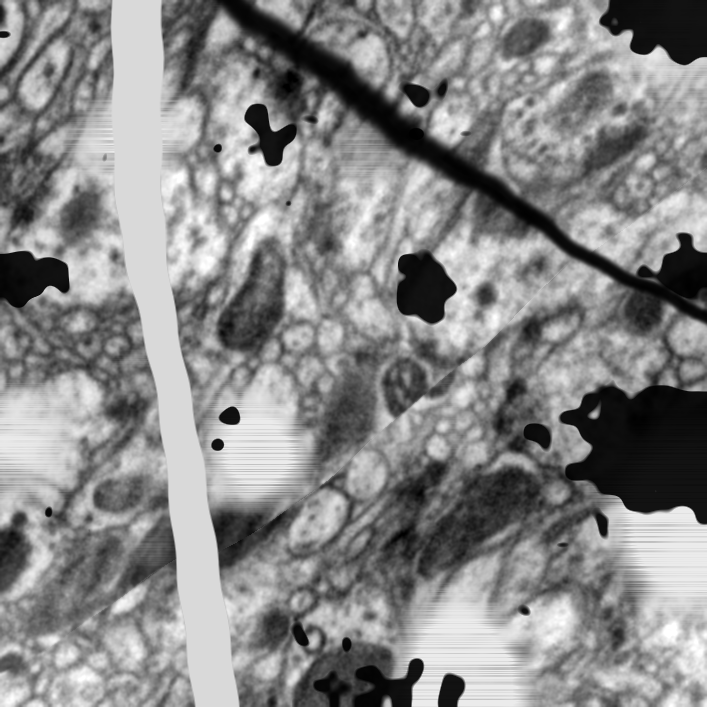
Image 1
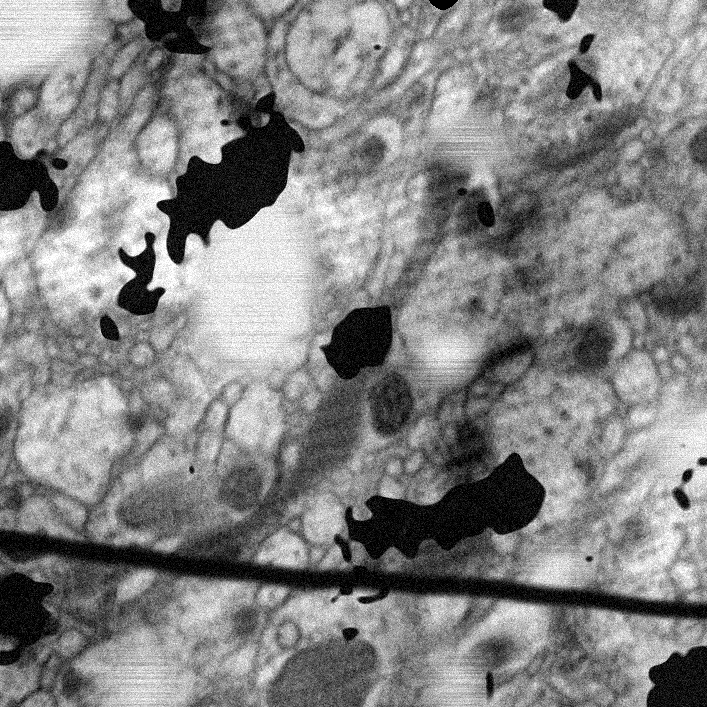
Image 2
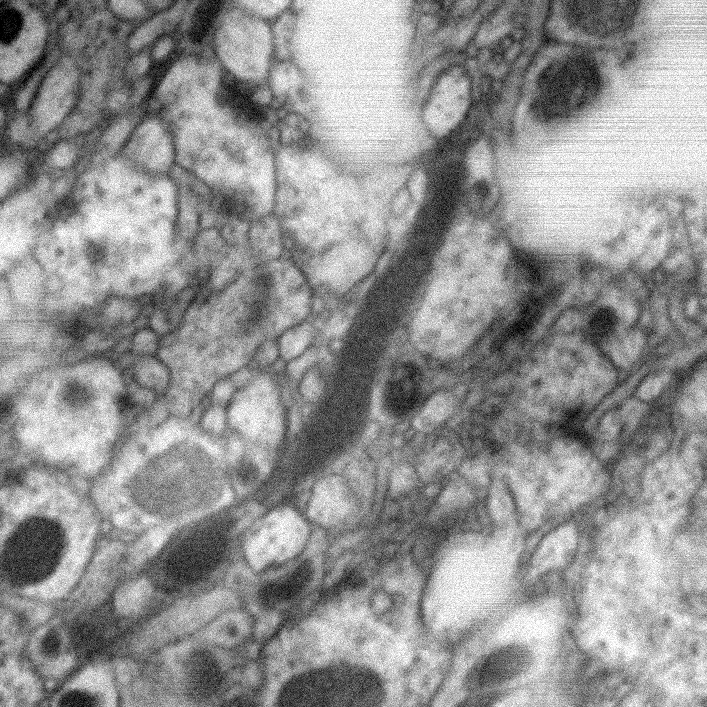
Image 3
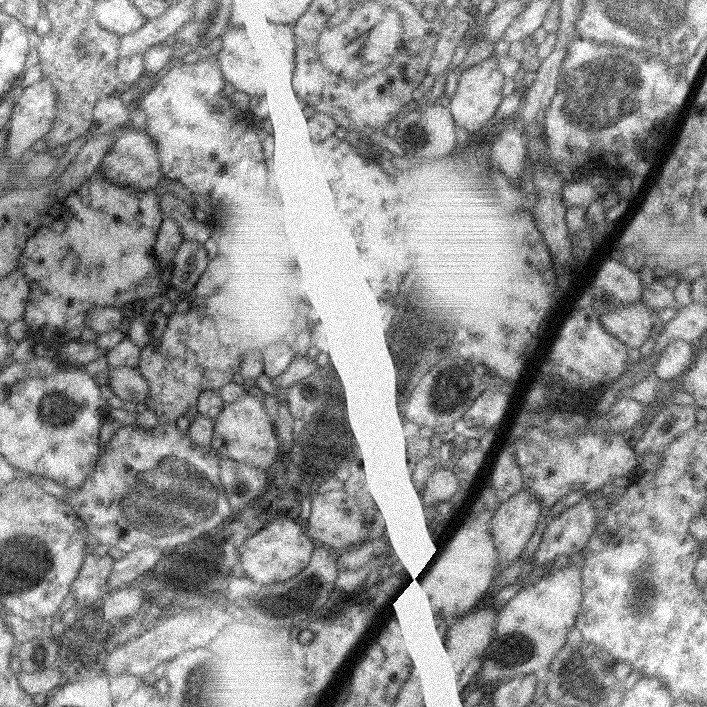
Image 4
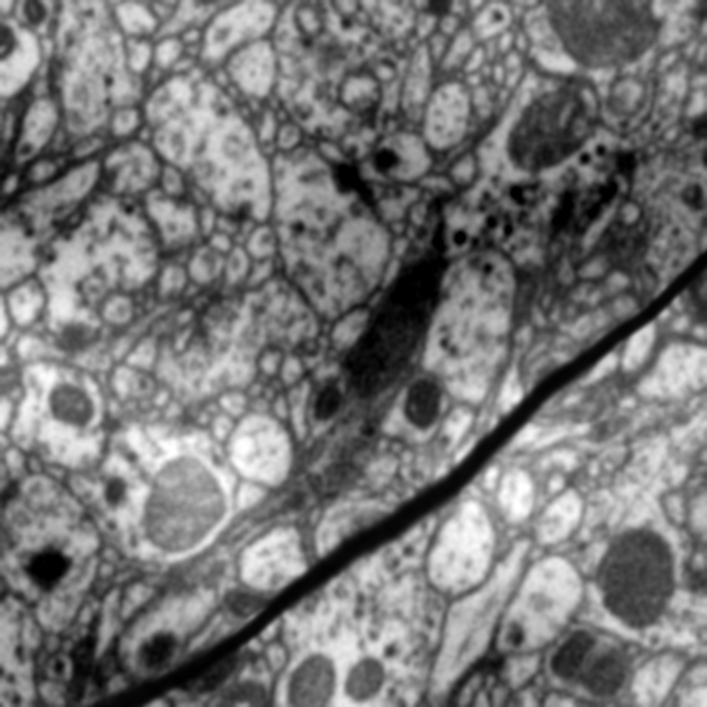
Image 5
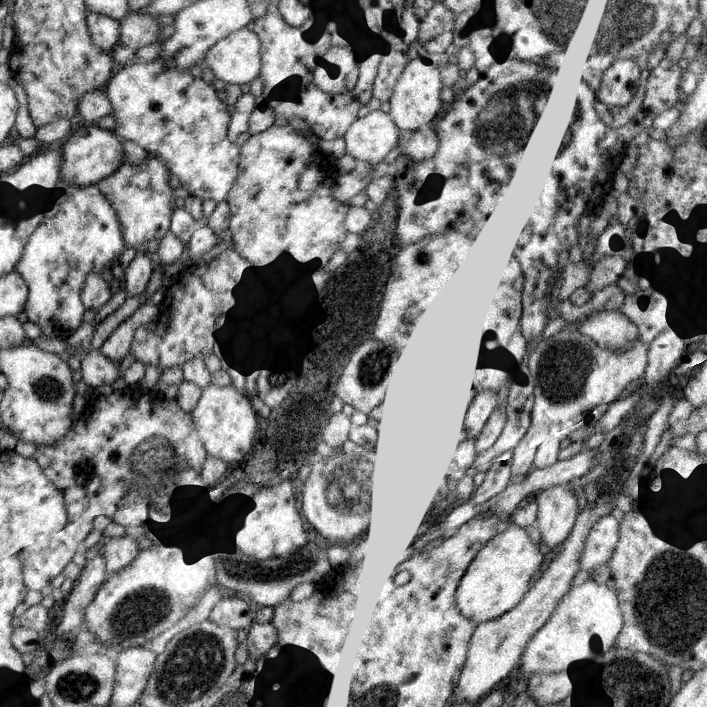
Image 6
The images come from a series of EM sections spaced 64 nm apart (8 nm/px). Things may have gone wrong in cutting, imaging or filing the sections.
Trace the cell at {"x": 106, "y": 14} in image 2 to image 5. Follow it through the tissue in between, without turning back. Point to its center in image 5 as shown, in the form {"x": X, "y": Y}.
{"x": 137, "y": 20}

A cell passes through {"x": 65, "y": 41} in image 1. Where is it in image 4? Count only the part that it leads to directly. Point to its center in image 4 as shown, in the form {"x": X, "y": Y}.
{"x": 33, "y": 113}

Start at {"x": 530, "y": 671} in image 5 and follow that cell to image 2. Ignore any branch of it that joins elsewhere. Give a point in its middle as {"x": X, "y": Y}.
{"x": 493, "y": 706}

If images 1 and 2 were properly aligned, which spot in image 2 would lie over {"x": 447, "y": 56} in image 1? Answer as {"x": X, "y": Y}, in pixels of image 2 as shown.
{"x": 446, "y": 26}

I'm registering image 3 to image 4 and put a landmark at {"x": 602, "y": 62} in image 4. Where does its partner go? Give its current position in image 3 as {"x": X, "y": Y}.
{"x": 563, "y": 67}

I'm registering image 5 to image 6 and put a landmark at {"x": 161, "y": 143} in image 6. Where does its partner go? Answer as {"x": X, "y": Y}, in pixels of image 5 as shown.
{"x": 195, "y": 159}

